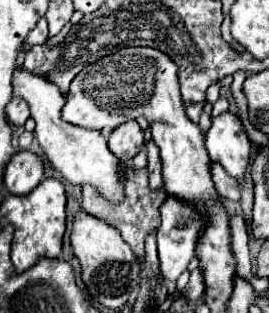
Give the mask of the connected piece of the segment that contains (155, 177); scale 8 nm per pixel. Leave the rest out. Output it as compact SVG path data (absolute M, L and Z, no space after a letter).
M149 141L147 143L147 151L149 151L149 181L151 181L151 187L153 189L159 189L163 187L163 181L161 181L161 157L159 157L159 147Z

